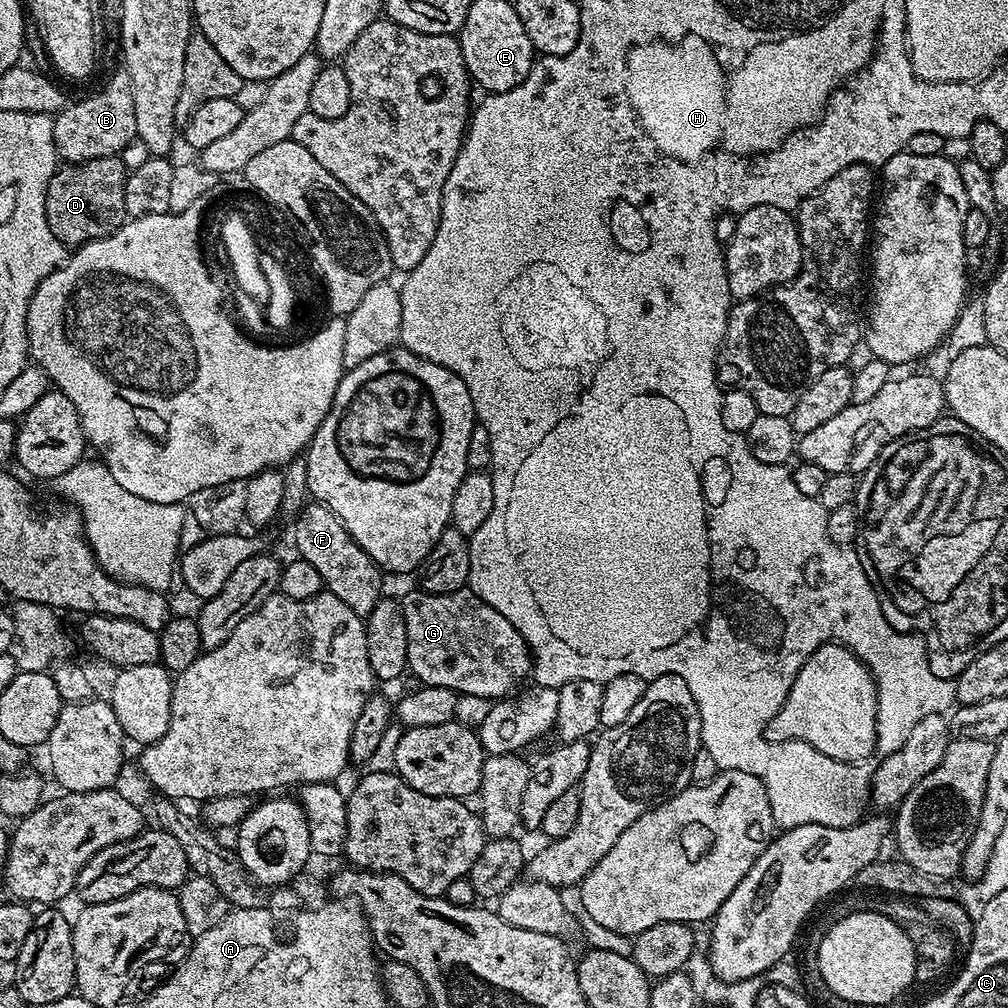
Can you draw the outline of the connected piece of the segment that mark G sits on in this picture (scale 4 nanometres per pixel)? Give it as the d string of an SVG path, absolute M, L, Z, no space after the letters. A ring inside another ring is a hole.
M467 587L454 590L450 594L434 594L423 590L415 590L416 592L408 592L402 597L400 604L401 612L405 616L407 641L409 643L408 650L408 666L407 671L416 675L421 685L424 686L442 686L460 696L473 696L474 698L482 698L489 702L501 700L504 697L511 696L529 679L533 666L532 651L528 649L528 643L522 638L522 634L518 630L514 630L514 625L510 623L510 618L506 618L502 614L498 614L498 610L494 610L494 606L490 606L486 602L482 602L482 598L478 598L478 594L474 594Z

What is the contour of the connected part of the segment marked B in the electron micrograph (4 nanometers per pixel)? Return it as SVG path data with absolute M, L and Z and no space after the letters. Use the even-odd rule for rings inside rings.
M127 79L112 80L101 92L76 100L55 113L52 122L52 141L56 155L70 164L90 162L94 158L115 156L127 143L136 138L134 122L134 94Z

